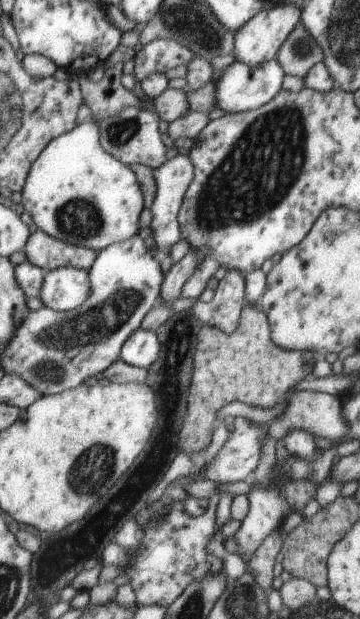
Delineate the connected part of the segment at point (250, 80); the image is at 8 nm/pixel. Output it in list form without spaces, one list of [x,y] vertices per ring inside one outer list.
[[[274,59],[262,66],[249,67],[237,60],[219,72],[214,80],[216,86],[216,106],[227,113],[239,113],[260,108],[271,101],[283,88],[283,80],[287,74]]]

